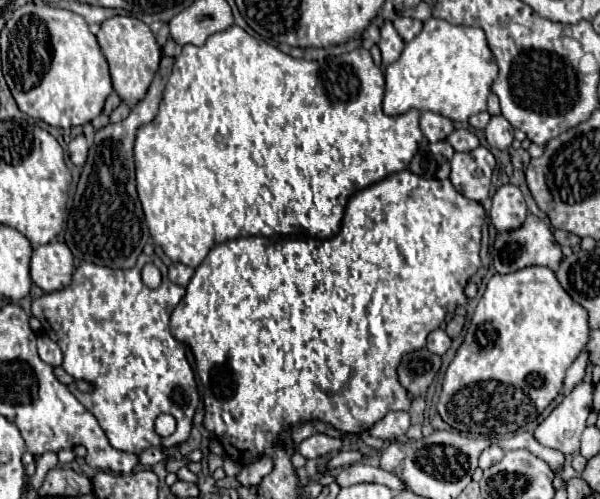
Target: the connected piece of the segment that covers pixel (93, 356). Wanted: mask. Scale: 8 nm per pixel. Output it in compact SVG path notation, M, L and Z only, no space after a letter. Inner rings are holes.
M140 254L138 262L130 270L112 270L106 266L98 266L92 262L84 262L76 268L74 272L74 282L58 292L42 294L32 302L32 316L36 316L42 322L44 332L60 346L64 360L62 368L74 378L86 378L88 382L94 384L94 392L90 394L78 394L74 396L88 408L88 412L94 414L98 420L100 428L106 432L106 438L112 448L120 452L130 452L130 454L140 454L146 448L172 448L176 444L182 444L190 436L192 428L192 418L198 406L198 390L196 390L196 380L194 372L186 360L186 346L170 334L168 322L170 322L170 312L174 306L180 302L184 296L184 288L178 284L172 284L166 278L166 266L164 262L154 254L146 256ZM152 262L154 266L160 268L162 272L162 284L156 290L150 290L144 286L140 272L144 264ZM160 414L170 414L178 422L178 430L172 436L158 436L154 430L154 420Z

